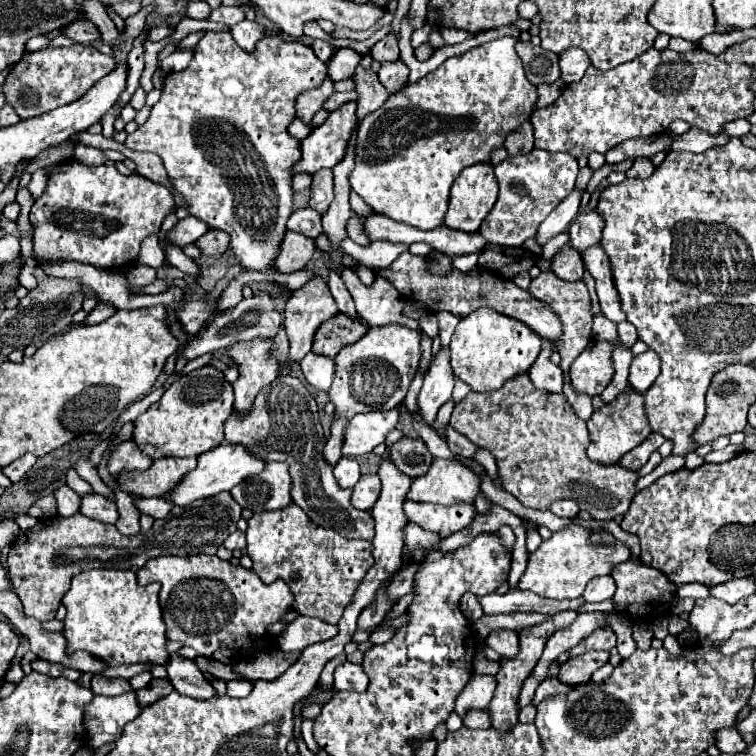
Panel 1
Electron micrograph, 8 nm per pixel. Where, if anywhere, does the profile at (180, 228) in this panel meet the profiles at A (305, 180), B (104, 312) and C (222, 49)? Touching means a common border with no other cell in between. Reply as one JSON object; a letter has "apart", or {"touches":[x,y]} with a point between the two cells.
{"A":"apart","B":"apart","C":{"touches":[200,219]}}

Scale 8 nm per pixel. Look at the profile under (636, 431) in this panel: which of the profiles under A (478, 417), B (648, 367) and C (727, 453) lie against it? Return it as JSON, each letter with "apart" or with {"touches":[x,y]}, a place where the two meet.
{"A":{"touches":[589,457]},"B":{"touches":[636,390]},"C":"apart"}

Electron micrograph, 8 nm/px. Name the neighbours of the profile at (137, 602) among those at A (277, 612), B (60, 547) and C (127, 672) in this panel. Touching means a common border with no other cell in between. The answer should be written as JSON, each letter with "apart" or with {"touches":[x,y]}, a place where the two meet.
{"A":{"touches":[160,608]},"B":{"touches":[91,569]},"C":{"touches":[131,664]}}

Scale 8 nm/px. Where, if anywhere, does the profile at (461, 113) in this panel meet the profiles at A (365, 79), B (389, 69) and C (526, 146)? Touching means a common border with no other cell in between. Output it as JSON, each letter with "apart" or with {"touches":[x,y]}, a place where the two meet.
{"A":{"touches":[376,108]},"B":{"touches":[400,88]},"C":{"touches":[513,131]}}

